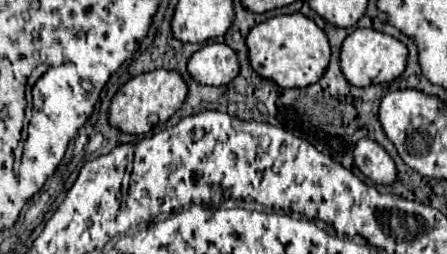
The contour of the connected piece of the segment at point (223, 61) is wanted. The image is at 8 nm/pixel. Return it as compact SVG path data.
M208 43L188 59L186 69L200 85L220 87L238 75L238 59L226 43Z

